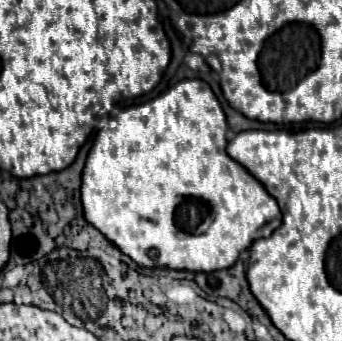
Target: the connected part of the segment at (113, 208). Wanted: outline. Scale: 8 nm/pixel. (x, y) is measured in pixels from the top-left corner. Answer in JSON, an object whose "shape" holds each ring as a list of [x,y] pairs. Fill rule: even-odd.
{"shape":[[[185,79],[179,81],[175,87],[171,87],[167,93],[161,93],[159,97],[141,103],[141,105],[131,105],[127,109],[123,109],[119,115],[115,117],[107,117],[101,121],[99,133],[95,137],[95,143],[87,155],[85,161],[85,169],[83,169],[83,183],[81,183],[81,203],[83,203],[83,215],[87,219],[89,225],[93,225],[97,231],[101,231],[109,243],[113,243],[121,253],[129,255],[139,267],[167,267],[167,269],[177,269],[177,271],[193,271],[193,273],[211,273],[211,271],[219,271],[219,269],[227,269],[231,267],[241,251],[249,249],[251,243],[255,239],[259,239],[259,231],[271,223],[273,219],[279,217],[281,221],[281,211],[277,201],[263,189],[263,185],[251,177],[247,173],[247,169],[239,163],[235,163],[227,153],[225,153],[225,129],[227,129],[227,121],[225,121],[225,113],[217,101],[217,97],[213,95],[213,91],[209,89],[209,85],[201,79]]]}

